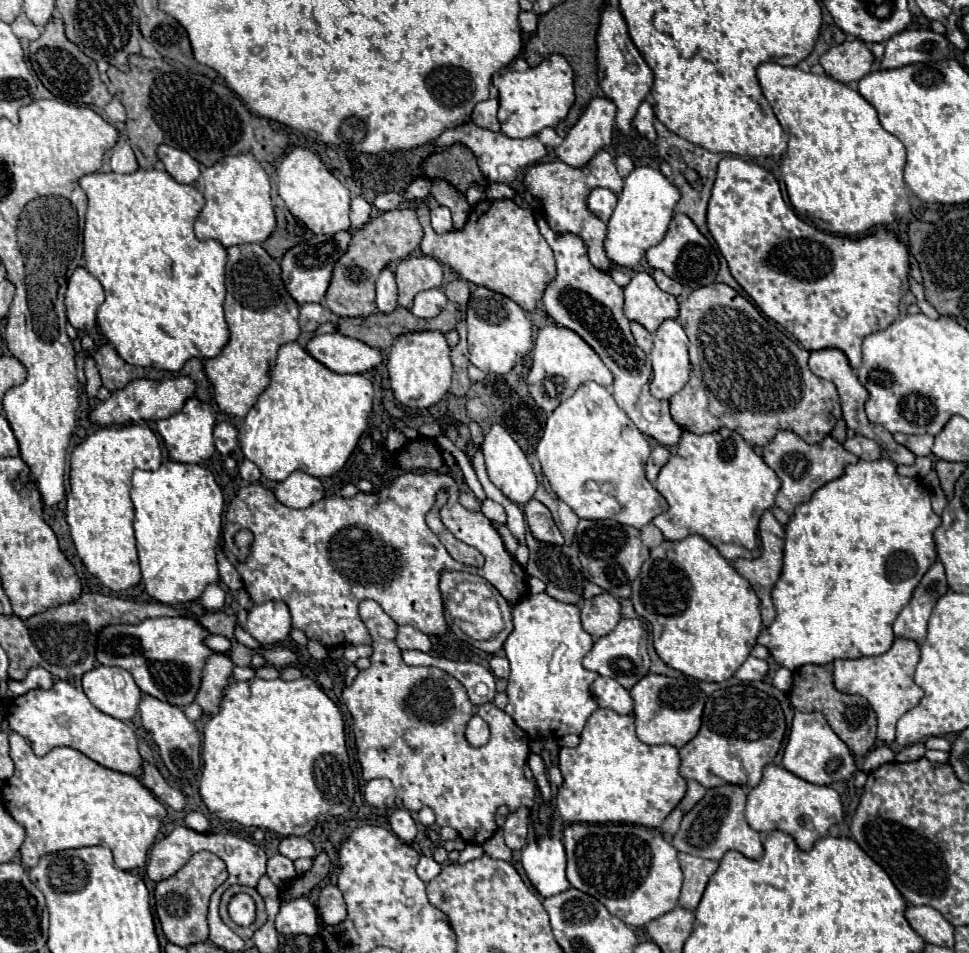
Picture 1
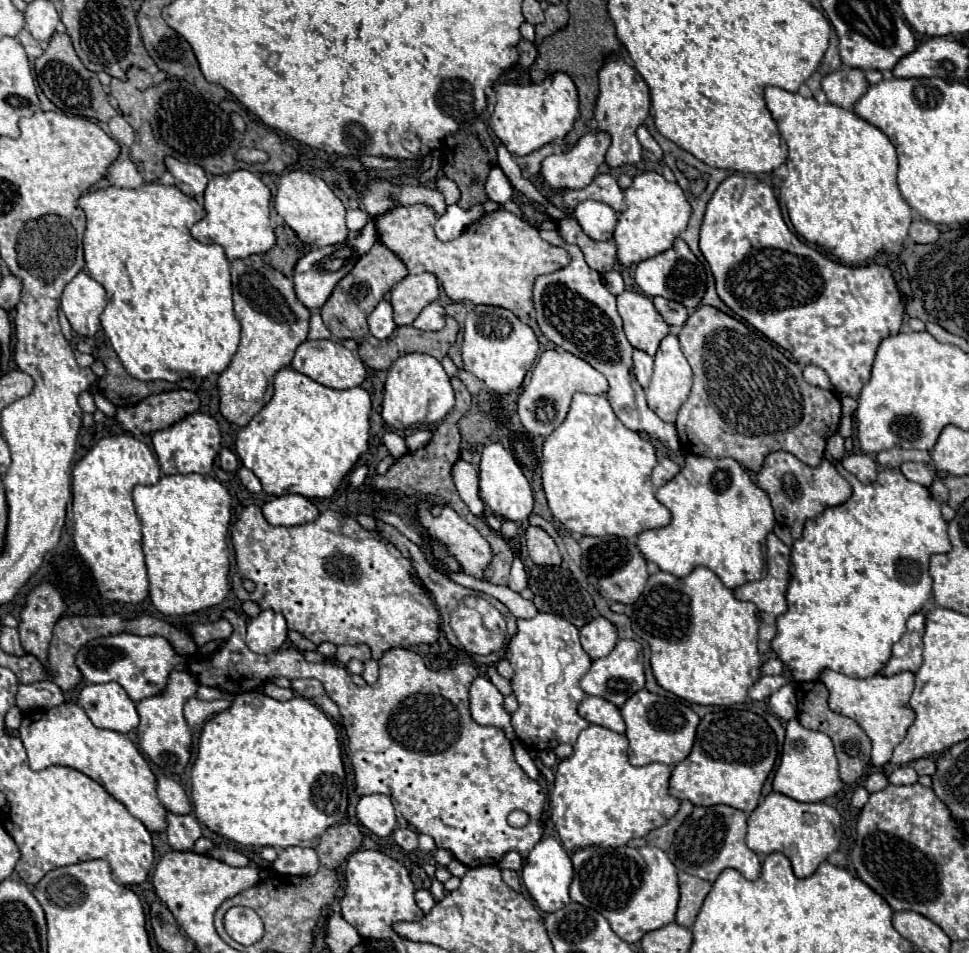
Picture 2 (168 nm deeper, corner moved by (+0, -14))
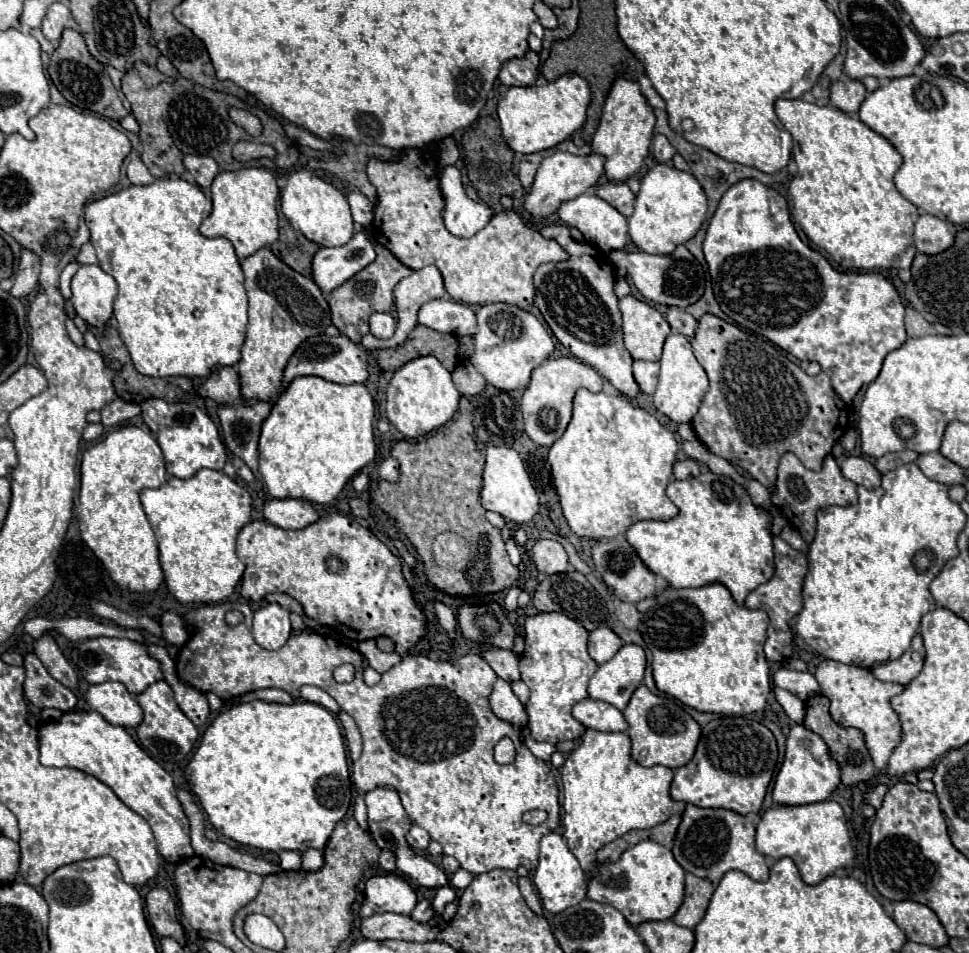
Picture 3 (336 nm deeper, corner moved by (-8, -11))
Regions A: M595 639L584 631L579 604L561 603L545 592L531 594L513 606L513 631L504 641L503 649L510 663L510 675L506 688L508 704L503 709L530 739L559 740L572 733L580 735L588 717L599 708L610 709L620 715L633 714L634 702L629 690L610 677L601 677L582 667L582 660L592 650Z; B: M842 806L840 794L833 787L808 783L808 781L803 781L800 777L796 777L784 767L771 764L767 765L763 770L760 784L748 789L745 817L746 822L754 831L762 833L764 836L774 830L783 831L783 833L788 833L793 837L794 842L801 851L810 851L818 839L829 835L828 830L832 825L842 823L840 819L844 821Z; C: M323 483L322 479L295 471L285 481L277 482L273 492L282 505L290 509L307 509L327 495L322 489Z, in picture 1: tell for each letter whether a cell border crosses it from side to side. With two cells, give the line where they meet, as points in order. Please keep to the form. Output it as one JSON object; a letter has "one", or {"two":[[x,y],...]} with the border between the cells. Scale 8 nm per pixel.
{"A":{"two":[[598,675],[591,683],[589,693],[599,707]]},"B":"one","C":"one"}

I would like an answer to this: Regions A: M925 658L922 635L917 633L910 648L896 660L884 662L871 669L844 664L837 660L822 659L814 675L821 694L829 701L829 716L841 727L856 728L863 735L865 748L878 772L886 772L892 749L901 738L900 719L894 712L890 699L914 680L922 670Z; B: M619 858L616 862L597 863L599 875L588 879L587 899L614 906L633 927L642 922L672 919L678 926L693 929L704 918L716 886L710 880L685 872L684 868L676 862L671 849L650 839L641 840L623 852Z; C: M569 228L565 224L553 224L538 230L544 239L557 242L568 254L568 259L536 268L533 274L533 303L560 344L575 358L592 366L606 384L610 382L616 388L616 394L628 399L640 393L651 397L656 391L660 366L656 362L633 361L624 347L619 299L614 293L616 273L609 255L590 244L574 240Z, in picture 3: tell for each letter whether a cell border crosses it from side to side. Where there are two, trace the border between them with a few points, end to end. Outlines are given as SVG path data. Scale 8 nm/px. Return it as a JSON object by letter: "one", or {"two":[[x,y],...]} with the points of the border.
{"A":{"two":[[870,669],[869,671],[878,679],[900,683],[903,686]]},"B":{"two":[[686,872],[684,875],[684,895],[671,918]]},"C":{"two":[[633,361],[631,363],[633,380],[641,392]]}}

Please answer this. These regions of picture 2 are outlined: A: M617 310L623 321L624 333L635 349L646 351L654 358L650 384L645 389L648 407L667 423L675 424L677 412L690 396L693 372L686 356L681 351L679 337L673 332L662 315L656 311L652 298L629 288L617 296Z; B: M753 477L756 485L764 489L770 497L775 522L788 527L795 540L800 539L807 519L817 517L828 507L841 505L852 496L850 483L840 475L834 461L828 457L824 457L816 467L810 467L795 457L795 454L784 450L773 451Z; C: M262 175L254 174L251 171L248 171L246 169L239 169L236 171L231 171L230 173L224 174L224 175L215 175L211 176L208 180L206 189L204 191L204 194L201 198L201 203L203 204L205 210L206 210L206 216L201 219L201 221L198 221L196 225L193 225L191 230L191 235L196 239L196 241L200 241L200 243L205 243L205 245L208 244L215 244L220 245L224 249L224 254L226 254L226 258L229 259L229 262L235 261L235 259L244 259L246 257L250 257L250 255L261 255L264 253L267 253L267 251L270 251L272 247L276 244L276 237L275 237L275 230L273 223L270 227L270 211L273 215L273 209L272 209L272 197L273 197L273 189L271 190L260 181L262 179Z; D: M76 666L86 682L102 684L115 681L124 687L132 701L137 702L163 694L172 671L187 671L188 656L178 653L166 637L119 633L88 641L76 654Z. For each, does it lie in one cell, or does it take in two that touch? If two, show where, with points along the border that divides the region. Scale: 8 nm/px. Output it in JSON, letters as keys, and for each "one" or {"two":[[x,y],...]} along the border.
{"A":{"two":[[673,332],[669,333],[659,343],[654,356]]},"B":"one","C":"one","D":"one"}

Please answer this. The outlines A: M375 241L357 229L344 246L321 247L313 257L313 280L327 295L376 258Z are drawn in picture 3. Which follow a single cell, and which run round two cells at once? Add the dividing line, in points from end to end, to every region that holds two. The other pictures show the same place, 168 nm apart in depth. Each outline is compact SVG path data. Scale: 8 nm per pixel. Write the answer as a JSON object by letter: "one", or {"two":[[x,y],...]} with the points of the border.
{"A":"one"}

